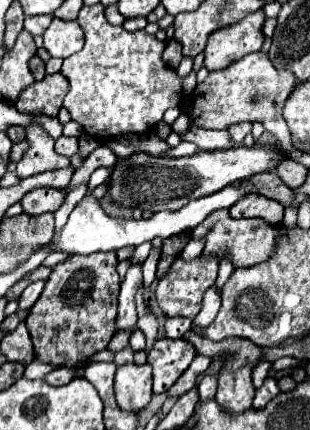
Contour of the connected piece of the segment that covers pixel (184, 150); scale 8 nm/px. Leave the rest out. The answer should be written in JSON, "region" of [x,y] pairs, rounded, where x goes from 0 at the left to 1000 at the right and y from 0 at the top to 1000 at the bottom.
{"region":[[[581,330],[568,344],[555,344],[535,363],[574,367],[574,363],[613,363],[613,353],[639,353],[639,344],[619,330]]]}

